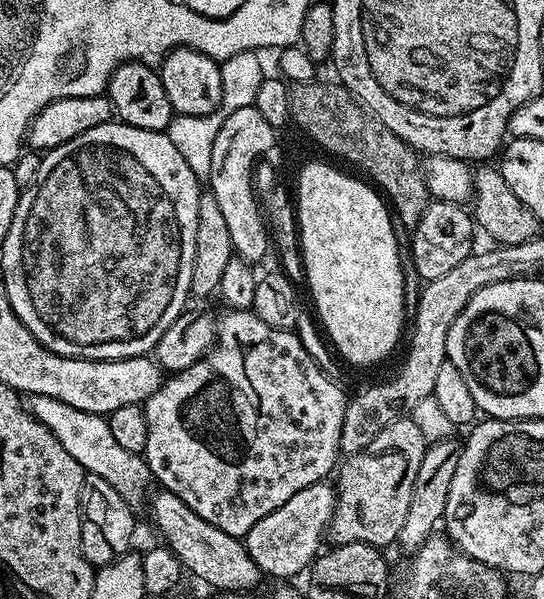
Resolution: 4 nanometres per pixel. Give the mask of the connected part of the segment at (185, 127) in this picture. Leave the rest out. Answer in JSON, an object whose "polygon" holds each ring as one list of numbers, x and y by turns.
{"polygon":[[243,52,234,54,220,64,222,74,220,111,212,112,209,116,173,115,171,122,168,123,166,135,170,138,170,142,174,142,178,154,182,154,186,166,190,166,190,170,194,170,194,174,198,178,206,178,210,174,210,158,214,154,214,138,218,138,218,130,222,126,225,114,255,105,258,86,262,86,262,82,266,78,264,64,258,57,256,52]]}

